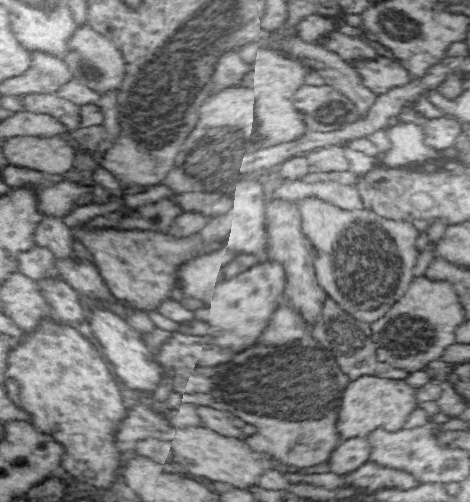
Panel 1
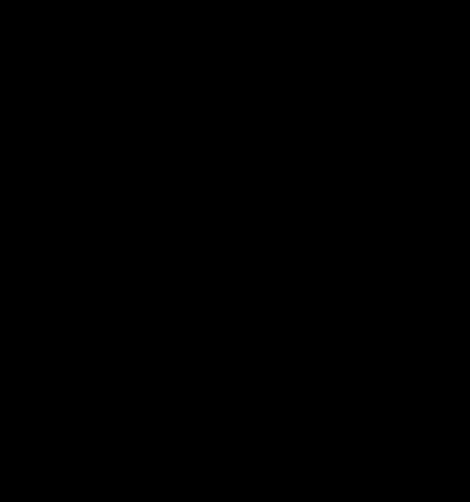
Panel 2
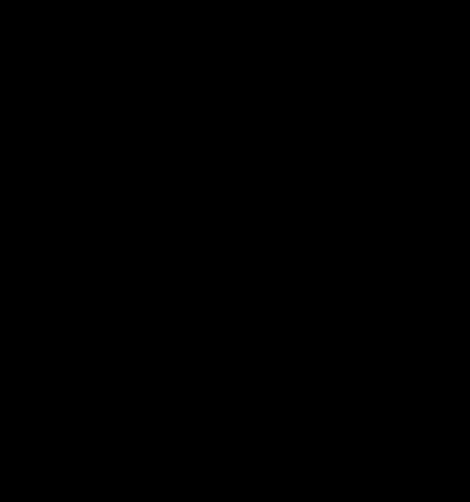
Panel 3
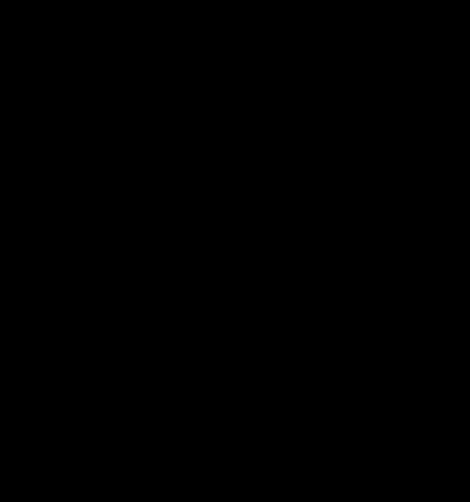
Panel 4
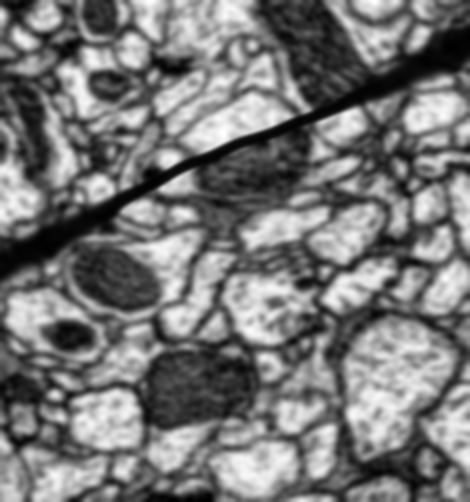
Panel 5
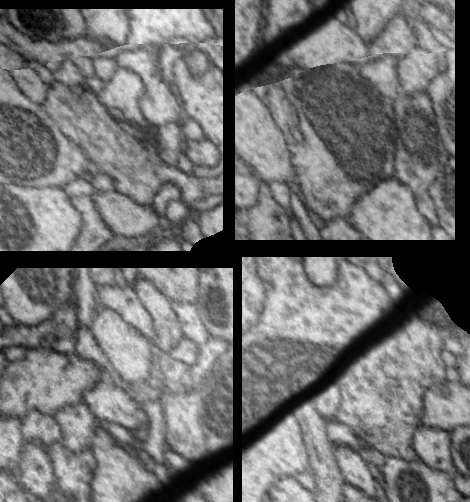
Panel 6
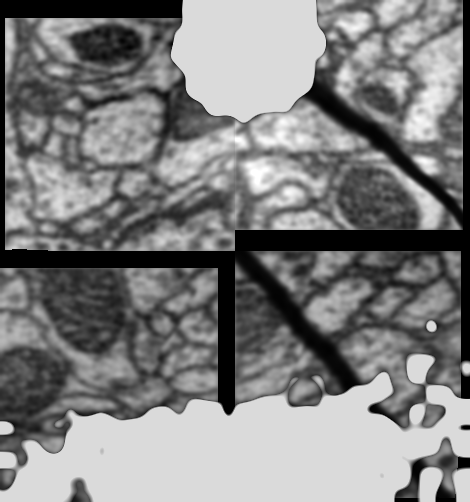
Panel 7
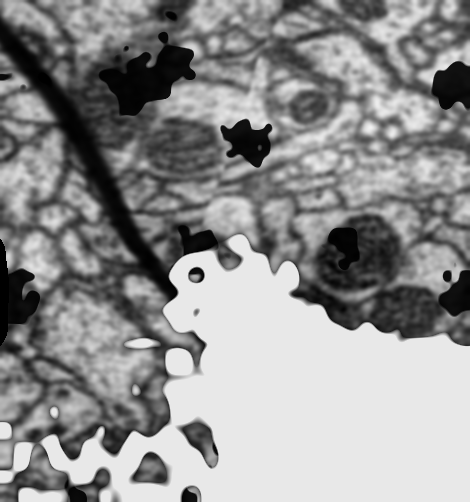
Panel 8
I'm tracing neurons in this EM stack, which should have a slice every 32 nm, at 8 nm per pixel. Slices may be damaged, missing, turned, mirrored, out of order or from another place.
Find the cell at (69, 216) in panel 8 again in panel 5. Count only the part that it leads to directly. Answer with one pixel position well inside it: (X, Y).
(433, 246)

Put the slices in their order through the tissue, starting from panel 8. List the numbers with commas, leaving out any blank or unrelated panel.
8, 6, 1, 7, 5

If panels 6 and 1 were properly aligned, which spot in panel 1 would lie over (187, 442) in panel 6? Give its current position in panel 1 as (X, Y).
(140, 176)

